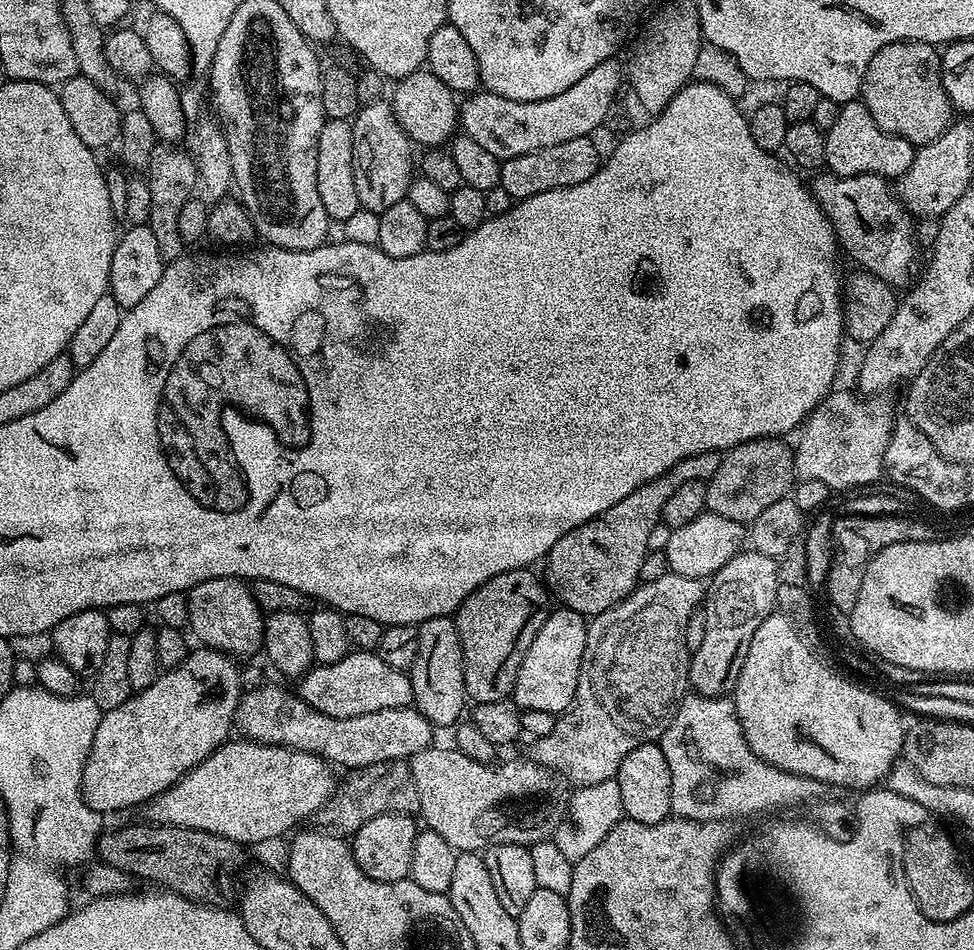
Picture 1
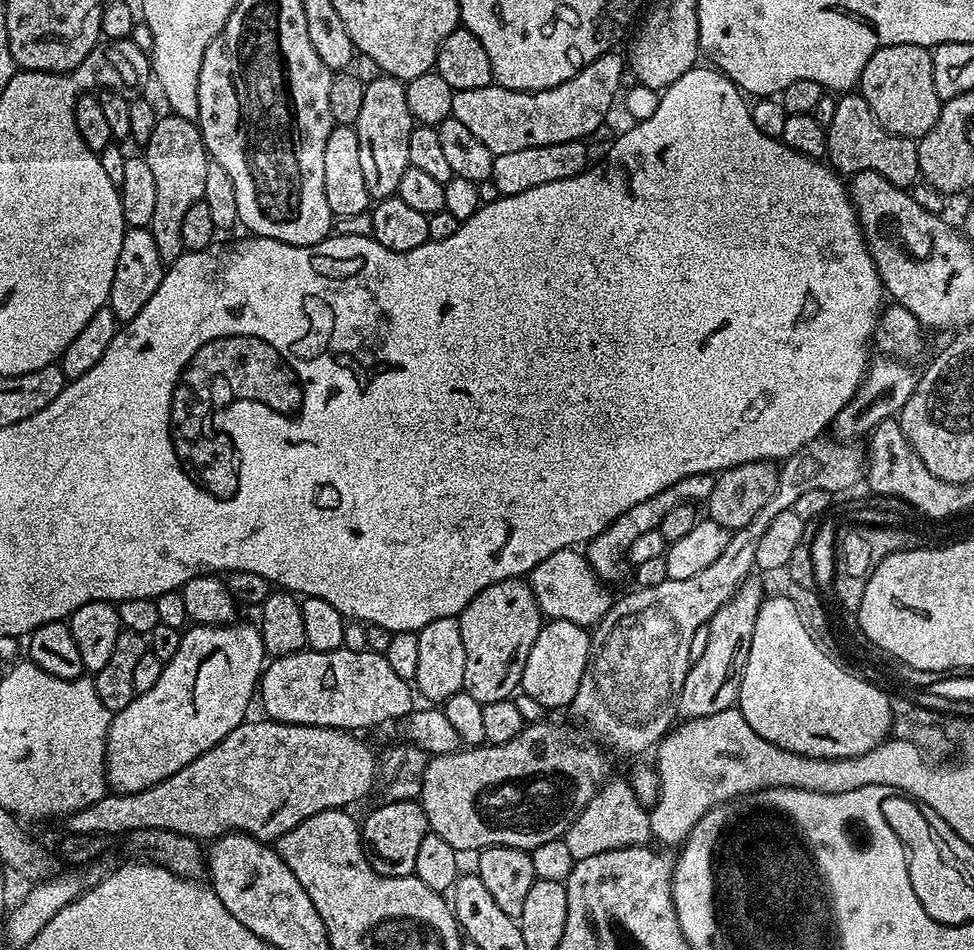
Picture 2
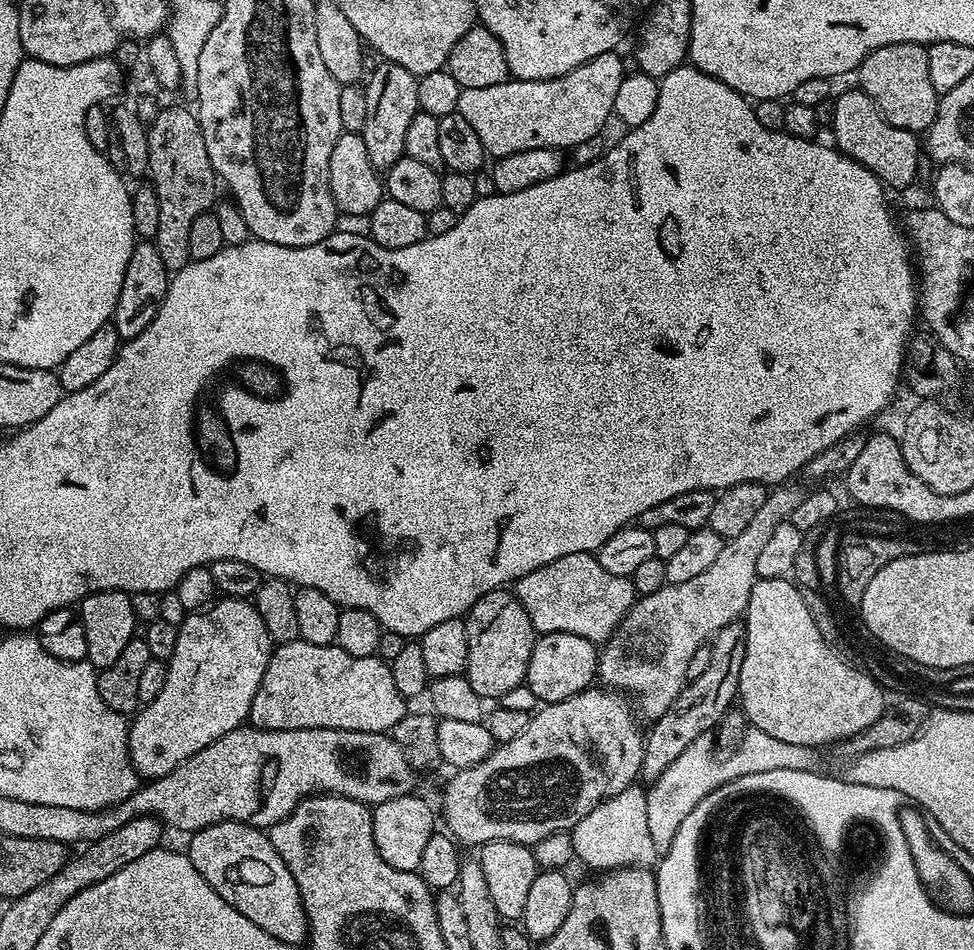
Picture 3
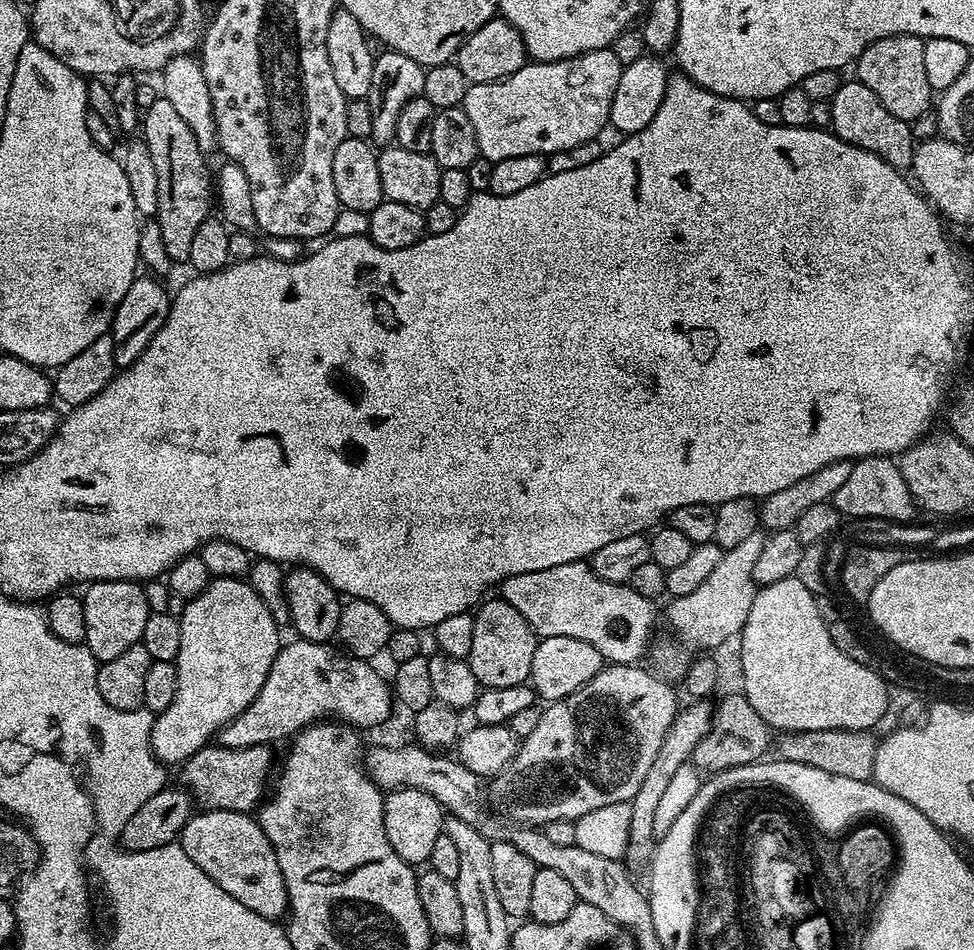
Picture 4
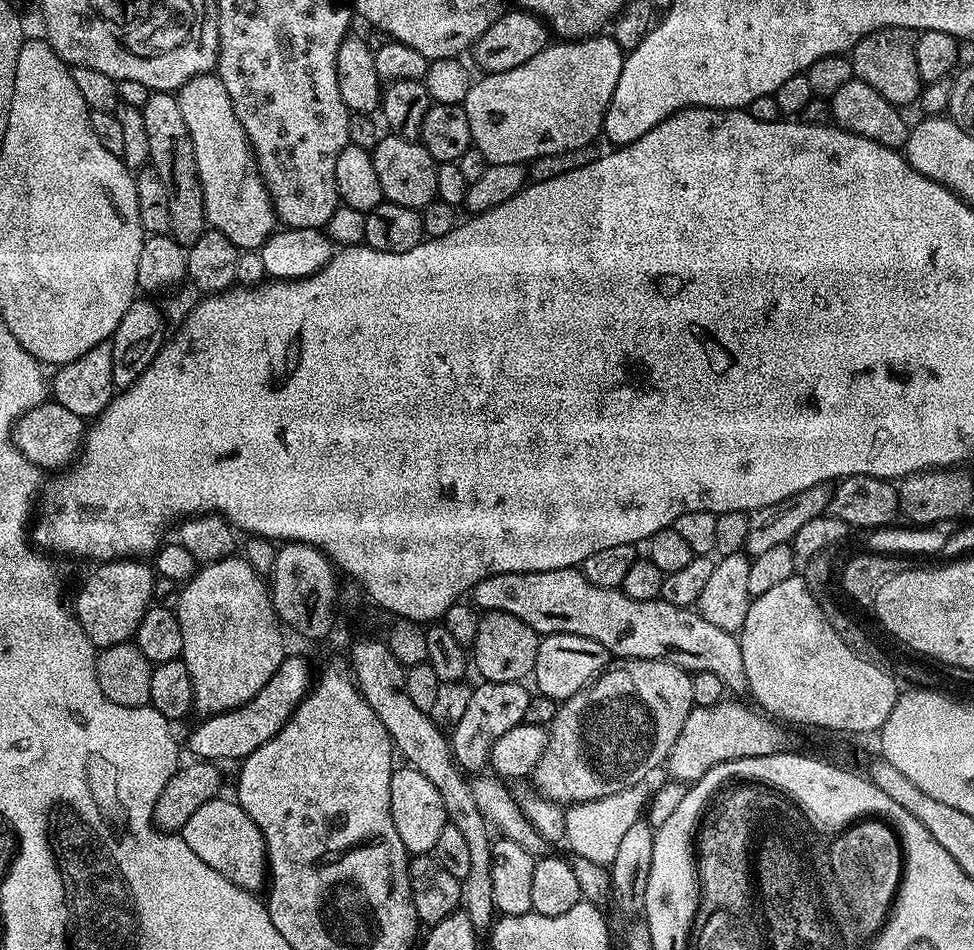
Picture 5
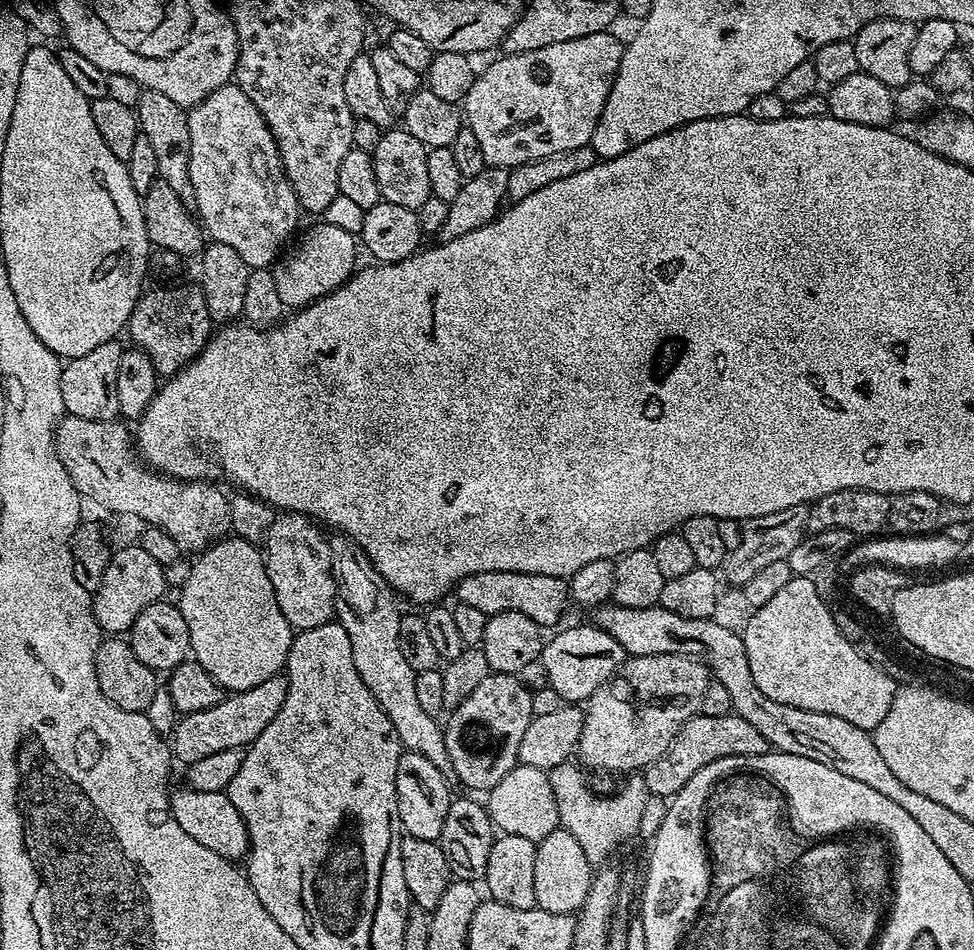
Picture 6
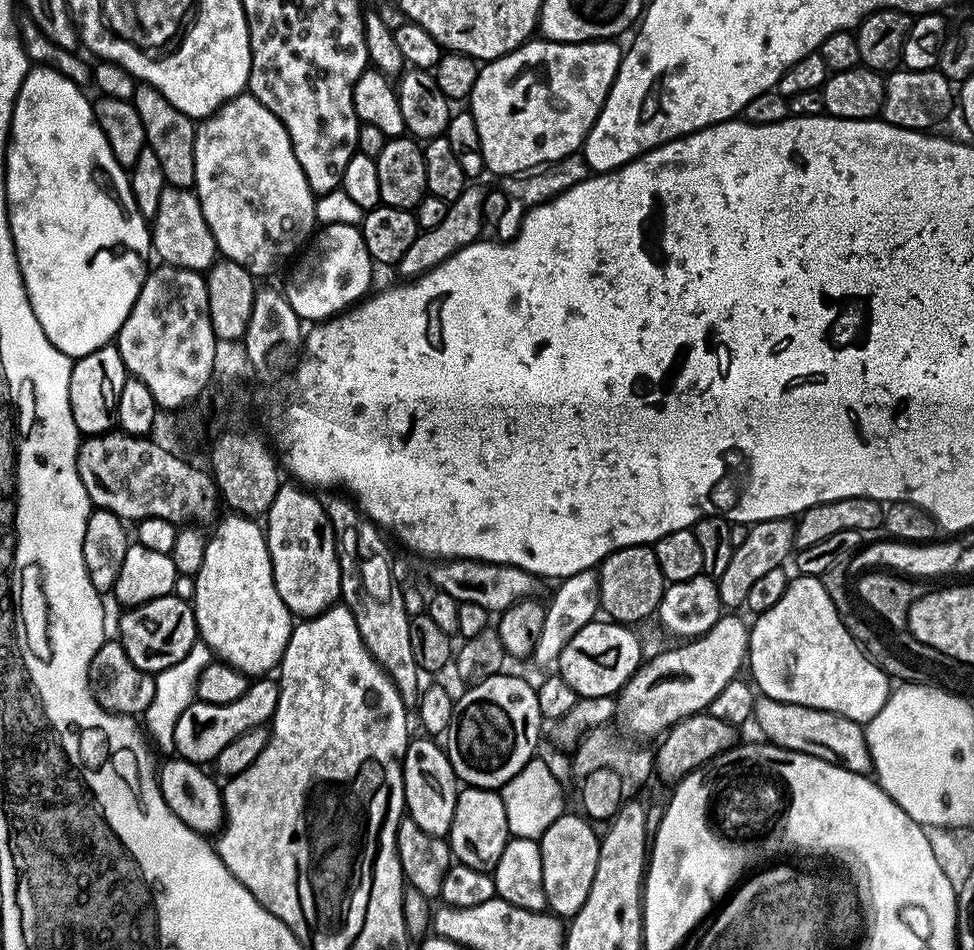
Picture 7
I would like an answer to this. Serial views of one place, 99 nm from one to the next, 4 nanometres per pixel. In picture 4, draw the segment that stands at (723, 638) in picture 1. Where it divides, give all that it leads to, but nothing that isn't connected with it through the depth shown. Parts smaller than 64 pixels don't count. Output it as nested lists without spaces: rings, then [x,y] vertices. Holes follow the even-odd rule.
[[[696,698],[679,709],[670,726],[666,730],[666,738],[662,738],[662,748],[658,750],[658,756],[654,758],[654,766],[650,766],[646,778],[642,778],[642,786],[638,786],[638,794],[630,801],[630,838],[626,842],[626,850],[622,857],[622,863],[632,874],[647,873],[652,863],[652,856],[656,853],[658,838],[654,834],[654,813],[662,793],[667,789],[668,784],[673,780],[674,774],[679,768],[685,767],[691,761],[695,747],[702,742],[711,728],[713,718],[713,705],[704,698]]]

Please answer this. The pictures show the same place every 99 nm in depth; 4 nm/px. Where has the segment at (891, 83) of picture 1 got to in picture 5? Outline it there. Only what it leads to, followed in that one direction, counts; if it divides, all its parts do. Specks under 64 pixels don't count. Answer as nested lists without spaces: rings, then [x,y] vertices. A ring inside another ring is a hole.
[[[883,28],[866,34],[866,38],[859,40],[850,53],[855,79],[866,82],[866,86],[874,86],[874,90],[878,90],[886,102],[897,106],[915,105],[922,89],[916,37],[917,33],[911,28]]]

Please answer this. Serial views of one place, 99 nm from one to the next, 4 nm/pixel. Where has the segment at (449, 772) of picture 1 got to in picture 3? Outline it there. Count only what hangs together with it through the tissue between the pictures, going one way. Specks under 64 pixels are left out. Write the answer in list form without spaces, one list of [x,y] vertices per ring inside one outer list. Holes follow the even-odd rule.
[[[603,686],[587,688],[586,691],[574,694],[557,704],[544,704],[537,707],[528,717],[526,730],[522,734],[518,734],[518,738],[514,738],[505,744],[496,744],[492,749],[492,753],[482,762],[475,764],[473,768],[461,768],[451,773],[452,777],[449,778],[448,785],[444,788],[444,816],[442,812],[443,823],[444,820],[448,823],[446,825],[447,831],[453,840],[464,846],[467,846],[467,844],[479,846],[495,840],[535,846],[539,840],[555,832],[571,832],[574,825],[582,822],[582,818],[586,818],[586,814],[590,814],[590,810],[594,810],[594,806],[606,802],[606,798],[614,798],[614,794],[622,794],[622,790],[626,790],[631,784],[637,783],[642,758],[644,757],[646,736],[643,731],[640,733],[636,720],[638,721],[638,716],[630,703],[629,697],[619,691],[609,690]]]

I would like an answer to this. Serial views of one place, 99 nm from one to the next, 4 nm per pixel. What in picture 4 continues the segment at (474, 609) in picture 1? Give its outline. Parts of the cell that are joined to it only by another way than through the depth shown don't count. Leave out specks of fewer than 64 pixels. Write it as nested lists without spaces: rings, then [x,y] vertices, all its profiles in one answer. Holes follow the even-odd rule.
[[[502,598],[485,599],[475,609],[474,638],[470,641],[470,654],[467,662],[470,670],[474,670],[474,678],[478,678],[481,689],[518,686],[525,683],[532,675],[534,650],[538,637],[530,622],[510,606]]]

